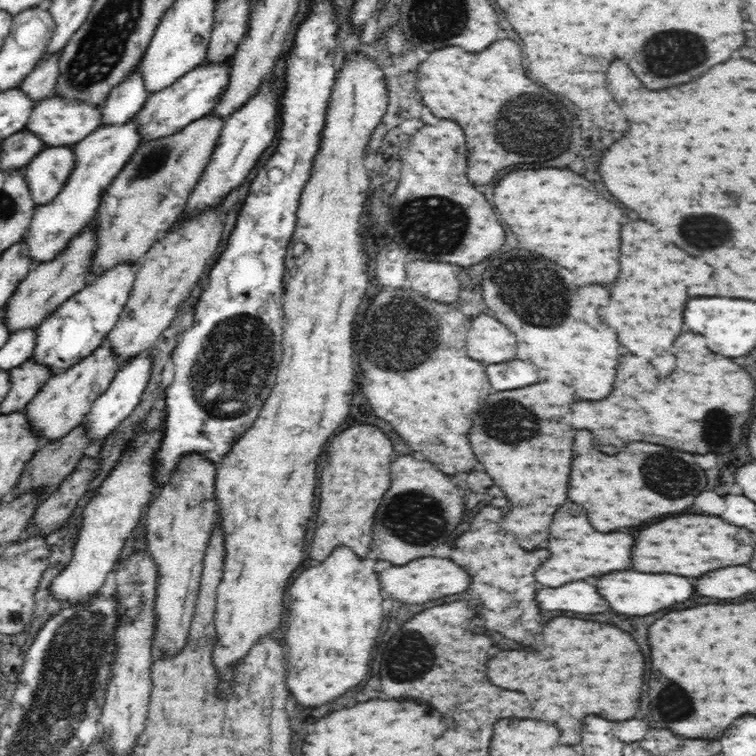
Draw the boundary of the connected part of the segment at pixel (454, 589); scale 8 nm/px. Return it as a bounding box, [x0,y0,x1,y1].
[380,556,470,604]

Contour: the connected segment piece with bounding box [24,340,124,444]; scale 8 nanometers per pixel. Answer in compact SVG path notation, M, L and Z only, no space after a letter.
M104 341L92 353L77 361L68 369L52 375L46 384L39 390L38 395L25 407L32 425L38 429L43 444L54 442L64 438L72 428L84 422L84 417L92 409L92 404L110 386L115 374L124 366L124 360L120 359L118 353L110 341Z

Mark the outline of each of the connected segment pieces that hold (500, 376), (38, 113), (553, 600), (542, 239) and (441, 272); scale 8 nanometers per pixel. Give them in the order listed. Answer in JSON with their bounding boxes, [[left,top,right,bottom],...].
[[488,360,540,390],[25,95,101,147],[540,582,610,614],[494,170,620,284],[406,260,460,304]]

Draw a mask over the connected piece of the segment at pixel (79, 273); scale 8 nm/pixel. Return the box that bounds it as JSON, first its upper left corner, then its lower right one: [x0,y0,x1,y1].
[3,220,99,335]

